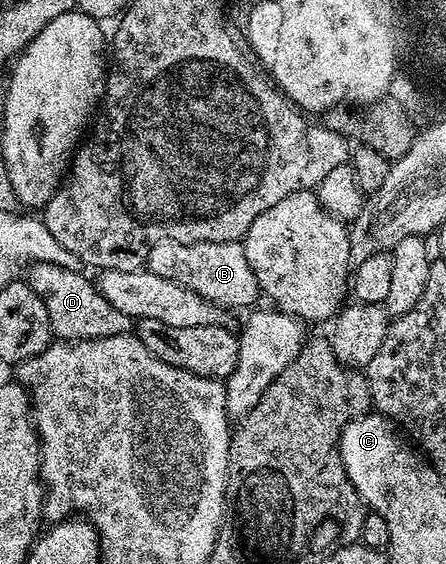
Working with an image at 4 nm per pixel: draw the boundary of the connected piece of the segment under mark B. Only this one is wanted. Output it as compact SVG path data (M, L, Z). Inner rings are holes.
M166 239L157 241L149 253L146 270L166 279L177 281L183 287L191 287L199 295L216 304L250 308L255 298L260 298L259 281L247 259L242 242L231 243L182 243Z

